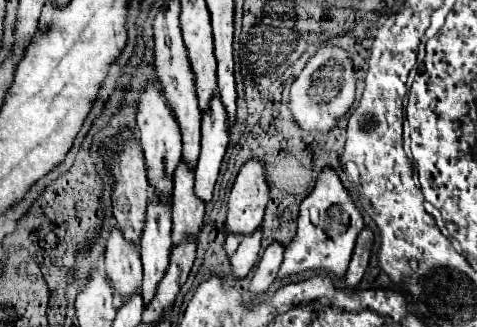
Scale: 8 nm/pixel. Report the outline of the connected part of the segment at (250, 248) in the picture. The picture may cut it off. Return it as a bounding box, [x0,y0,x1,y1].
[225,227,263,279]

